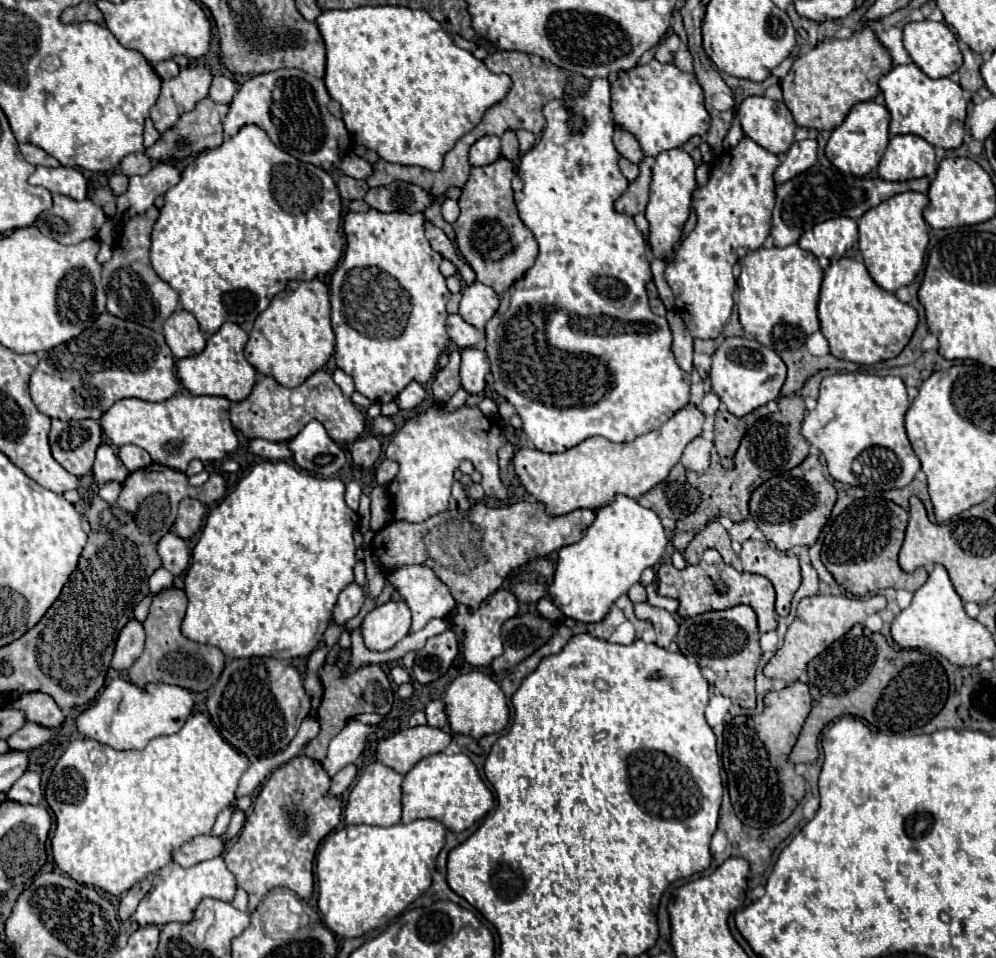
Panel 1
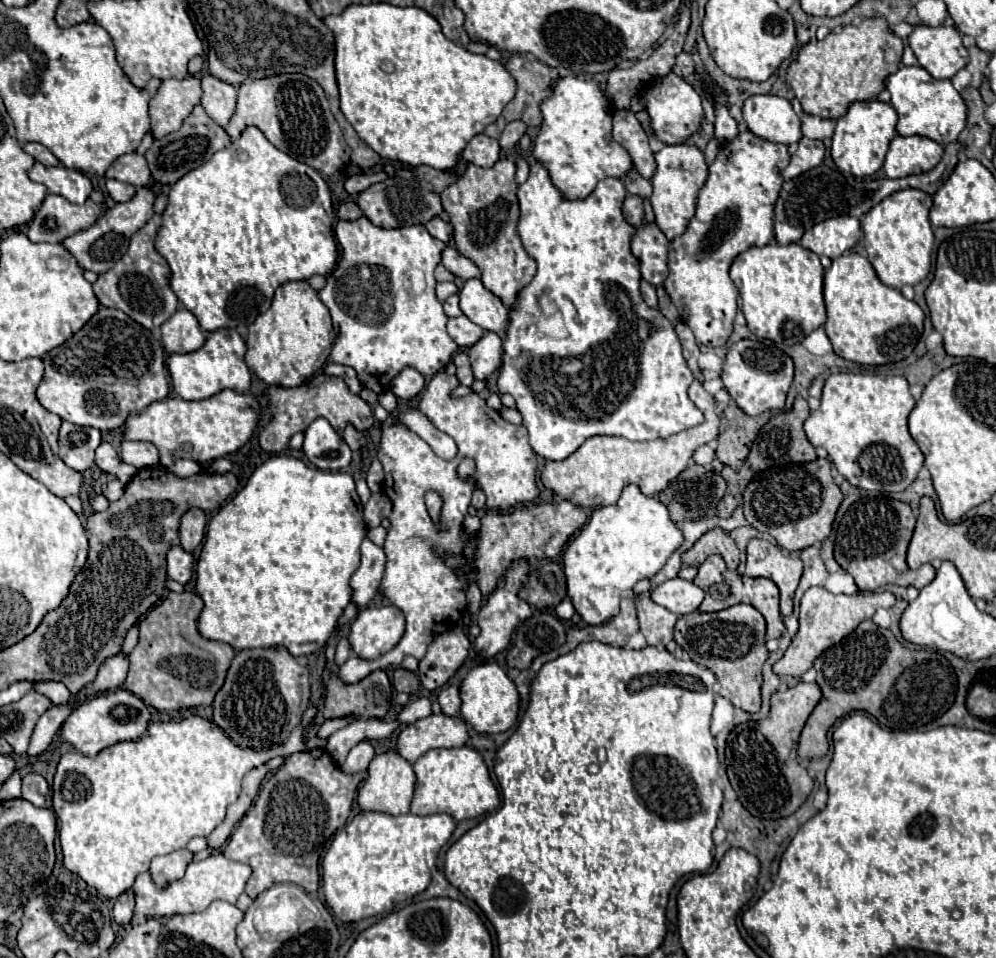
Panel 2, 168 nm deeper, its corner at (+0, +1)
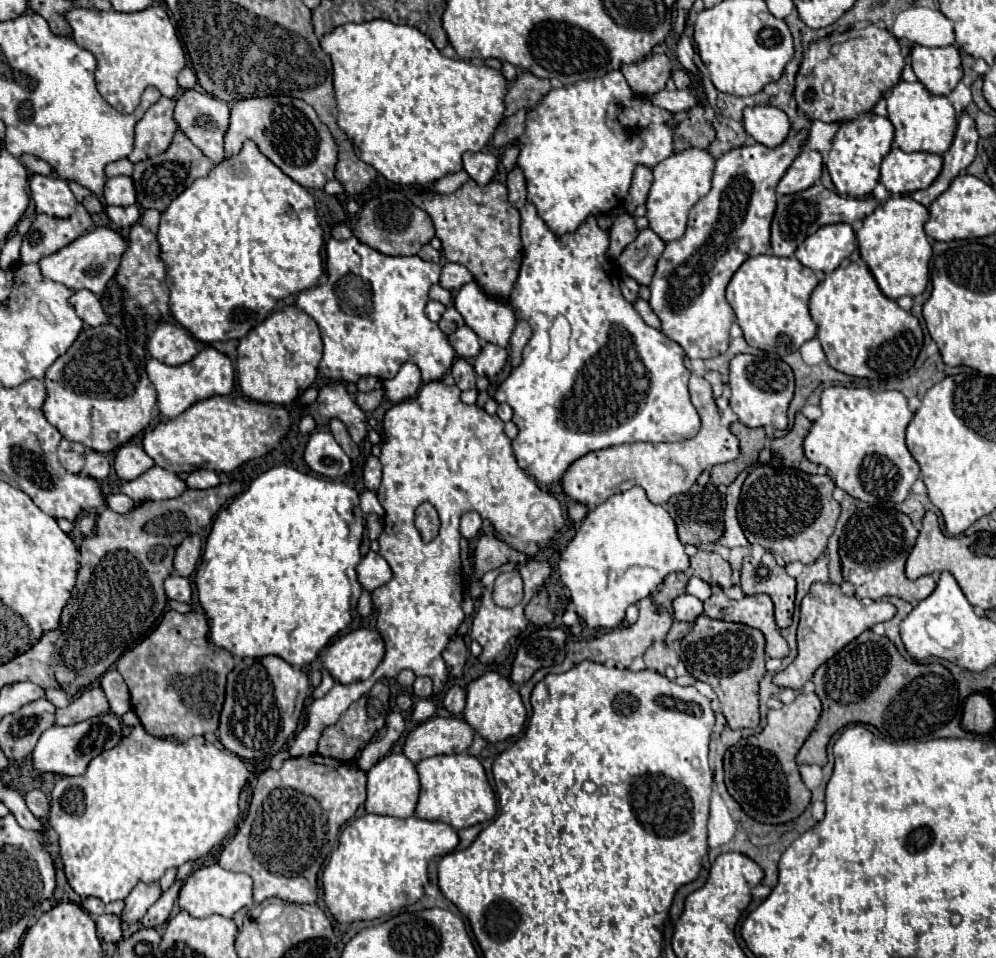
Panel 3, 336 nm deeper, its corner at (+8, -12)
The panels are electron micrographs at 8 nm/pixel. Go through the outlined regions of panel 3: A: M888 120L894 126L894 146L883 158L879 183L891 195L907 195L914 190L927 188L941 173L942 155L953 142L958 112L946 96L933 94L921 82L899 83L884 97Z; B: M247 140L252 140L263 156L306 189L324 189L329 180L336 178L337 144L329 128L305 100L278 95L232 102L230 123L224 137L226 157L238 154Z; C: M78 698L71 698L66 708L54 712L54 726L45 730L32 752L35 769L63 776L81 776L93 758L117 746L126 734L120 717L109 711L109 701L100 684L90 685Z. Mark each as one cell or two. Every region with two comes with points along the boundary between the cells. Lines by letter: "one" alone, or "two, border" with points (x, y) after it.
A: two, border (894, 146), (908, 152), (922, 151), (941, 155)
B: one
C: two, border (109, 711), (93, 715), (77, 723), (54, 725)

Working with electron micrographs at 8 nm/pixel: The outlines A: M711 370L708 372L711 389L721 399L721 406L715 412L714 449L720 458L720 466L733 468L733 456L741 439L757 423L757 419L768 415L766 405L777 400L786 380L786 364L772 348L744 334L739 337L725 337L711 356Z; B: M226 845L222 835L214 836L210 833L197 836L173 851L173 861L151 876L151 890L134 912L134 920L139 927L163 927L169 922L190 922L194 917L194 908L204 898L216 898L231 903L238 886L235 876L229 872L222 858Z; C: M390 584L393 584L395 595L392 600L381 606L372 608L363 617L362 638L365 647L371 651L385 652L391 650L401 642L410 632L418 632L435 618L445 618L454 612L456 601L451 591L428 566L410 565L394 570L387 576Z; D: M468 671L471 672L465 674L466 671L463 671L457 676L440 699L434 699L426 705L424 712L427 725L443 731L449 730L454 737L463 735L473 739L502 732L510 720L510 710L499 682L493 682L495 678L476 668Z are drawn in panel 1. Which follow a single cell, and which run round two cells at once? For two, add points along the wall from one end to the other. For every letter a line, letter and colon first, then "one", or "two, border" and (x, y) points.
A: two, border (723, 405), (728, 411), (738, 416), (745, 415), (760, 405), (765, 405)
B: two, border (221, 855), (210, 857), (188, 867), (182, 867), (178, 863), (173, 862)
C: two, border (396, 595), (409, 608), (411, 615), (410, 631)
D: two, border (441, 698), (446, 713), (448, 729)

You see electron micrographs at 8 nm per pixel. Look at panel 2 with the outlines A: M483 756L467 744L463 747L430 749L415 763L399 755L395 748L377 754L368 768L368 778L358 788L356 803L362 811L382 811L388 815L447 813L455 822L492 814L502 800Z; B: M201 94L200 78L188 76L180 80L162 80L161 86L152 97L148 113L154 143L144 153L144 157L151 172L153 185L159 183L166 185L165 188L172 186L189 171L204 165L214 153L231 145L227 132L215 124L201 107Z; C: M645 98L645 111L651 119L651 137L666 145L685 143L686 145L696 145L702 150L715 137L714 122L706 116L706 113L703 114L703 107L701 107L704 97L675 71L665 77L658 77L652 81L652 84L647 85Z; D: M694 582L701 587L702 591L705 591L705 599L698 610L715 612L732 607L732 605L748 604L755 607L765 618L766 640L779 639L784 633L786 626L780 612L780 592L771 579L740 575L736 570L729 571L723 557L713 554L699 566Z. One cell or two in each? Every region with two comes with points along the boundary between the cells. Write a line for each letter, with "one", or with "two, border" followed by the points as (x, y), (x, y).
A: two, border (412, 763), (415, 786), (410, 803), (410, 811)
B: two, border (199, 104), (187, 115), (177, 130), (154, 140)
C: two, border (706, 116), (701, 121), (699, 128), (685, 142)
D: one

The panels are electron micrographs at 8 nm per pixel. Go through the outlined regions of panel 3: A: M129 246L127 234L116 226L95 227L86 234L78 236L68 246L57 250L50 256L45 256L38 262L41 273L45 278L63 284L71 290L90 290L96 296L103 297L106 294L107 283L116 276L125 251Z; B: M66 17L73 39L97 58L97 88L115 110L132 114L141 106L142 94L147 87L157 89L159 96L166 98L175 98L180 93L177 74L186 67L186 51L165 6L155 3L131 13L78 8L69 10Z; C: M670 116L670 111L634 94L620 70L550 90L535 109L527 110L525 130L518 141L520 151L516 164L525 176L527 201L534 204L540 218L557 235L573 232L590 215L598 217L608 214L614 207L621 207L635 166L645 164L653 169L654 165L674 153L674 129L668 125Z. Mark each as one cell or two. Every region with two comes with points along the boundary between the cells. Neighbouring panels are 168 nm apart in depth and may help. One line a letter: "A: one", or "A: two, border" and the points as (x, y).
A: one
B: one
C: one

